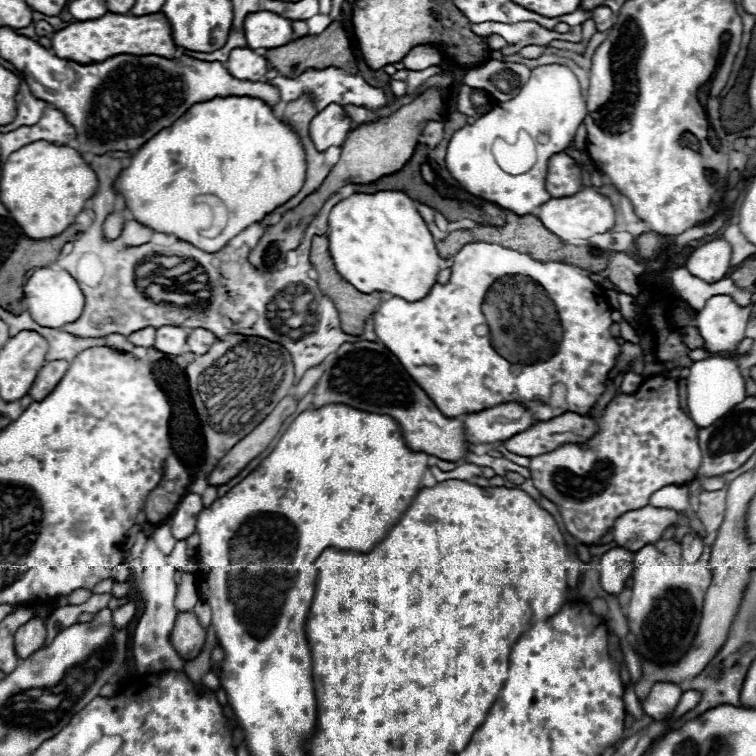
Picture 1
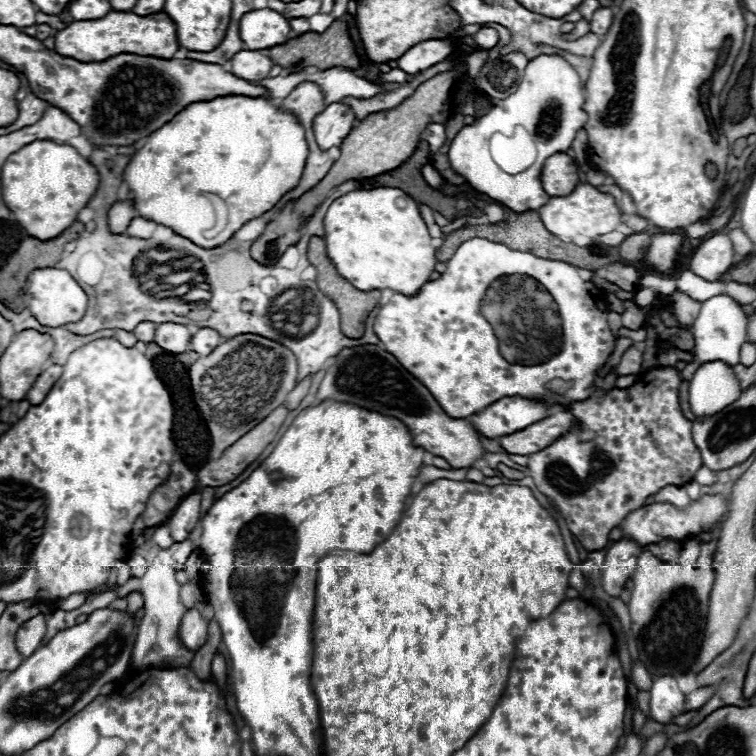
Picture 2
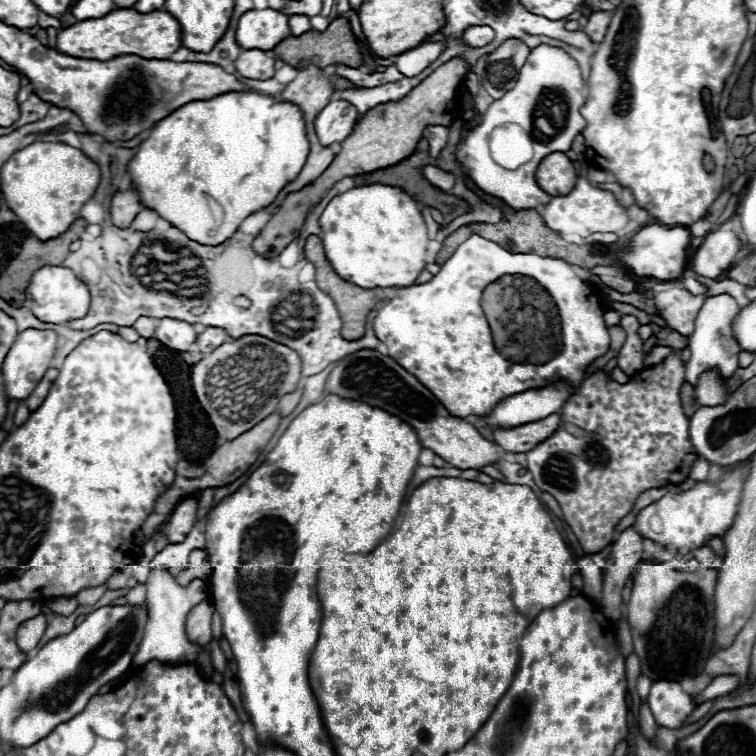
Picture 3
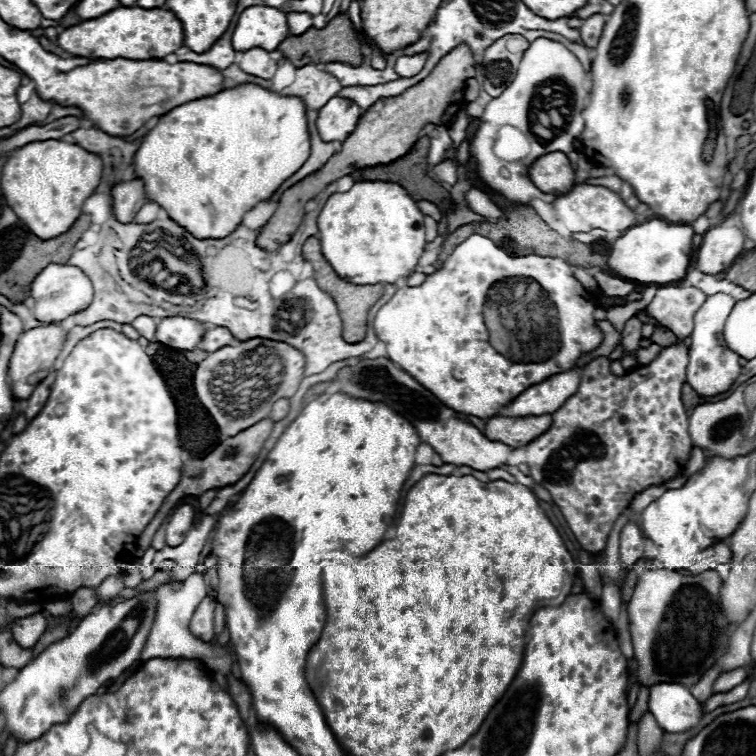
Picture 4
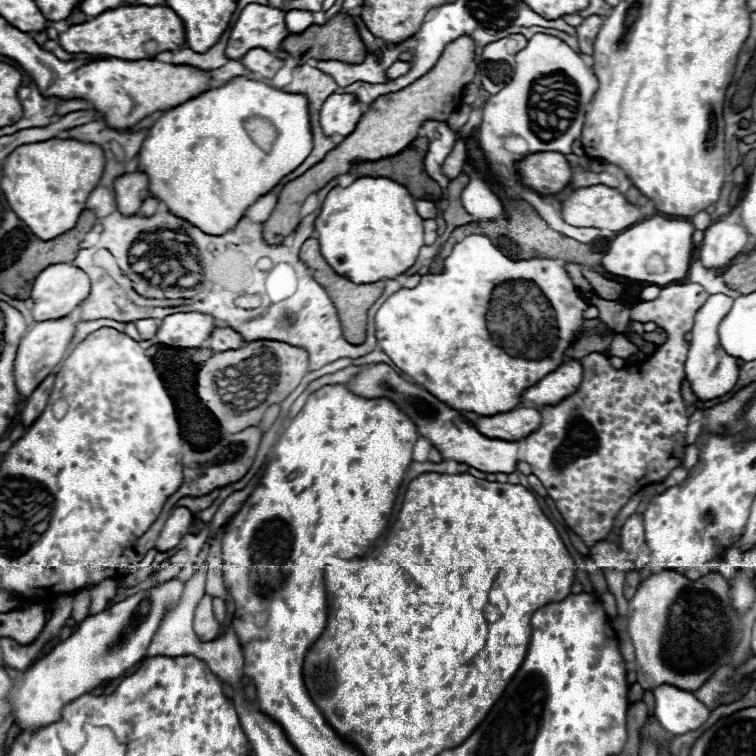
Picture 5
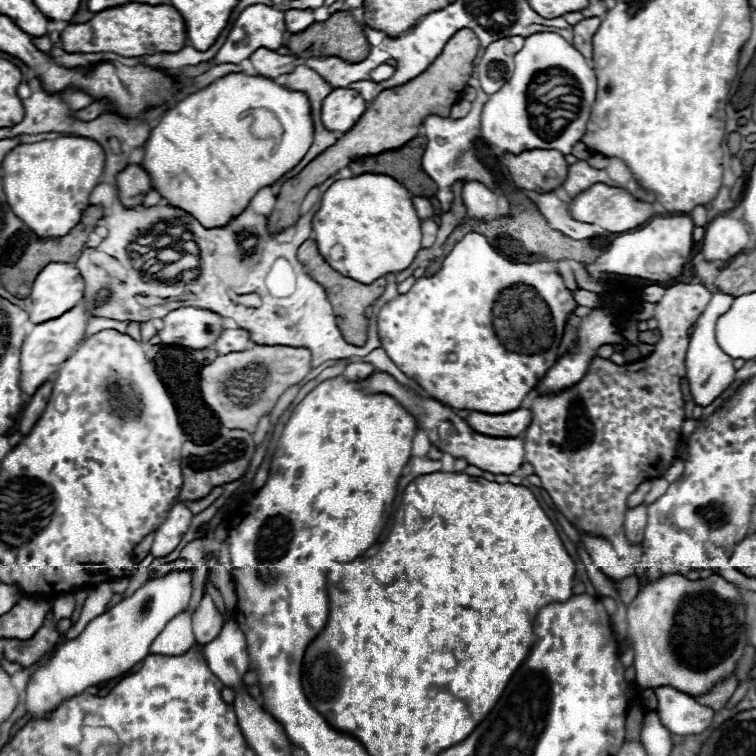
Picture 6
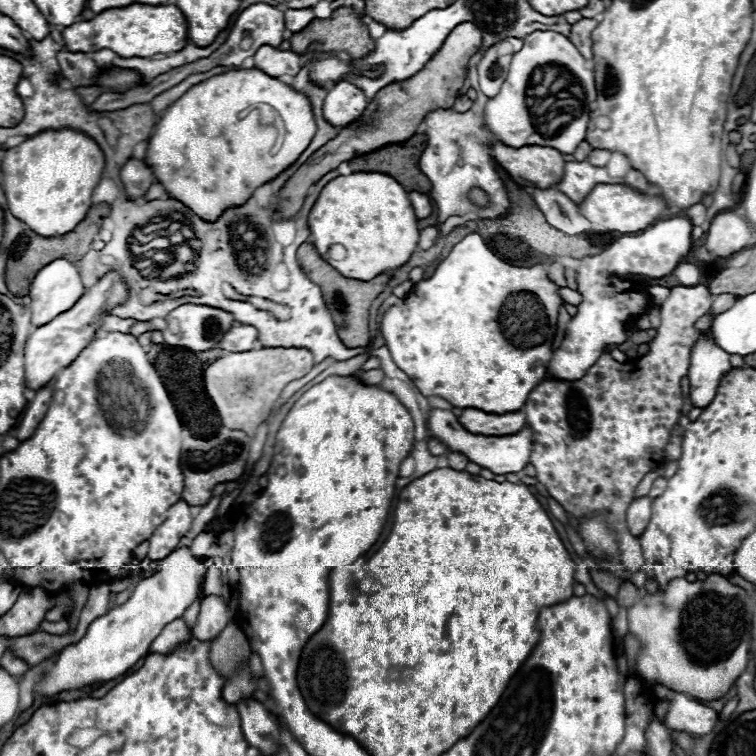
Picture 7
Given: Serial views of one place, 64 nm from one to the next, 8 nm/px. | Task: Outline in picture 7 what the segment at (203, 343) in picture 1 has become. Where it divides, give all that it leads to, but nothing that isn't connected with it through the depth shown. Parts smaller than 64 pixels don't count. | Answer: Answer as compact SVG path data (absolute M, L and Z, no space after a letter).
M234 326L230 328L222 342L220 342L220 348L224 352L242 352L242 350L254 350L258 346L258 334L256 334L256 328L252 326Z

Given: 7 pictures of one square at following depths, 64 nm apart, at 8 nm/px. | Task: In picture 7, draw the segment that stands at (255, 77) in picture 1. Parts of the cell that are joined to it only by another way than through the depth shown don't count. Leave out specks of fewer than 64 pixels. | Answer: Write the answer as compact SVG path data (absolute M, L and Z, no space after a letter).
M262 46L254 54L254 68L262 70L264 74L278 78L284 74L296 76L300 66L300 54L290 52L290 50L278 50L272 46Z

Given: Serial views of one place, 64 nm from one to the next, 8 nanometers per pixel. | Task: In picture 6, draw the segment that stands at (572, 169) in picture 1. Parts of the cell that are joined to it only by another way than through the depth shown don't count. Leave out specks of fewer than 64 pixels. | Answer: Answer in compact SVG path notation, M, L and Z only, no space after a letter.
M524 150L518 156L506 154L502 160L518 188L540 194L560 188L568 174L564 154L558 150Z

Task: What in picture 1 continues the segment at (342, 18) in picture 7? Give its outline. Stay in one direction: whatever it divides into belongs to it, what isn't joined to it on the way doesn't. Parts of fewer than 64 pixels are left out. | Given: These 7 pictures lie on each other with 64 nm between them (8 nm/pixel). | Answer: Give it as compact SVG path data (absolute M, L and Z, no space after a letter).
M332 22L322 34L316 34L316 36L302 36L294 42L288 42L280 48L270 48L266 54L266 60L270 62L272 68L276 68L280 72L280 76L286 76L286 78L296 78L300 76L302 72L314 68L314 70L324 70L324 68L330 68L330 66L336 66L336 68L342 68L350 74L356 74L358 72L358 64L356 64L356 58L352 54L352 48L350 48L350 40L342 28L340 22Z

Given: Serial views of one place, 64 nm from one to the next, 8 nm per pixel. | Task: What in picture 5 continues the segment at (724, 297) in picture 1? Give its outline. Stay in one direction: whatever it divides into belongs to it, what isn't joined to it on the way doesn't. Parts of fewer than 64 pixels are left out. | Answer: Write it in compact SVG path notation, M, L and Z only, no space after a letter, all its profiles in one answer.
M712 294L704 302L702 310L698 310L694 328L690 332L690 350L688 350L688 358L686 358L686 380L690 382L692 392L702 402L728 394L738 380L738 370L740 370L738 362L734 356L726 354L722 350L720 340L718 340L718 326L722 322L722 318L730 312L732 304L734 304L734 298L730 298L726 294Z

